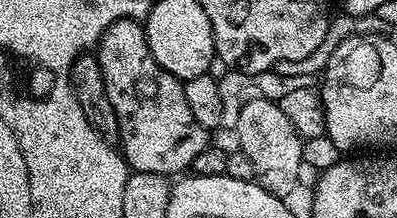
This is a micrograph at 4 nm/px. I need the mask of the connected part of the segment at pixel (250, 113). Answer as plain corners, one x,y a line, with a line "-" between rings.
259,95
249,96
240,109
233,134
238,139
238,149
244,152
248,161
252,163
255,182
278,198
288,198
298,183
300,169
303,170
304,167
302,161
304,141
278,103

